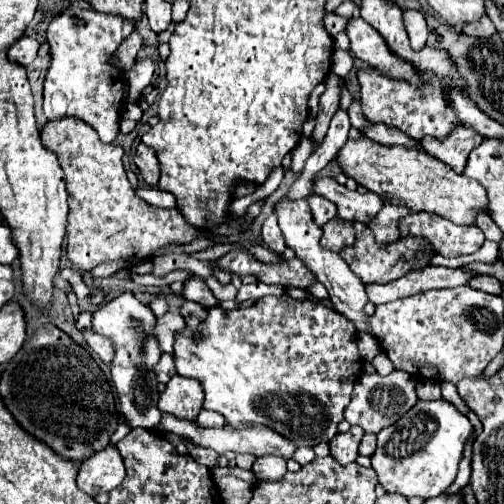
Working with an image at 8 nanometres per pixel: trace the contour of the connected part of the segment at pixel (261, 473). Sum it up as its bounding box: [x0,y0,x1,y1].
[252,455,288,481]

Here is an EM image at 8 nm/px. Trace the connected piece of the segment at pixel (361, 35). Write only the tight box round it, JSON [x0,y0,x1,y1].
[346,19,434,89]

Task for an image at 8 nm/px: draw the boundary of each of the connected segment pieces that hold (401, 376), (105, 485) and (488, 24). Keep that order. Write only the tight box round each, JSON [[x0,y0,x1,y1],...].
[[344,371,418,433],[78,445,124,497],[462,17,496,37]]

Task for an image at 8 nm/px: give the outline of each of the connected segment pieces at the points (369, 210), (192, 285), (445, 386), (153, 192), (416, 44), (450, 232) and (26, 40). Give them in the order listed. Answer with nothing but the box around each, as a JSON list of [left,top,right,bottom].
[[312,177,382,223],[182,275,218,307],[440,381,469,415],[136,188,176,209],[404,11,428,49],[398,211,484,257],[8,37,40,67]]

